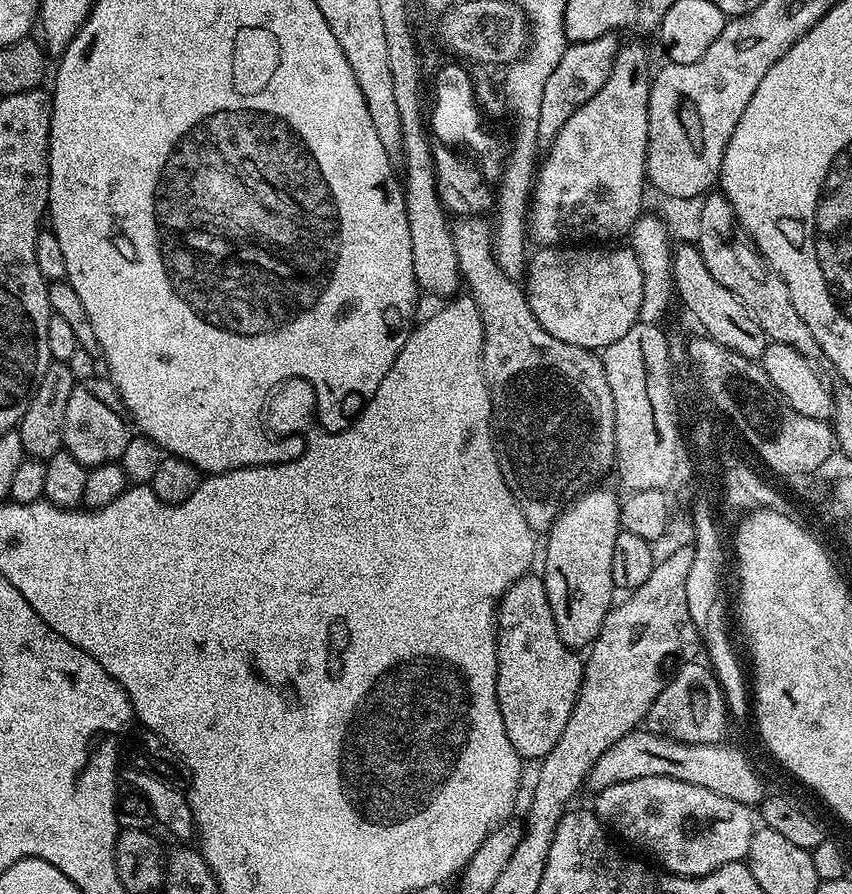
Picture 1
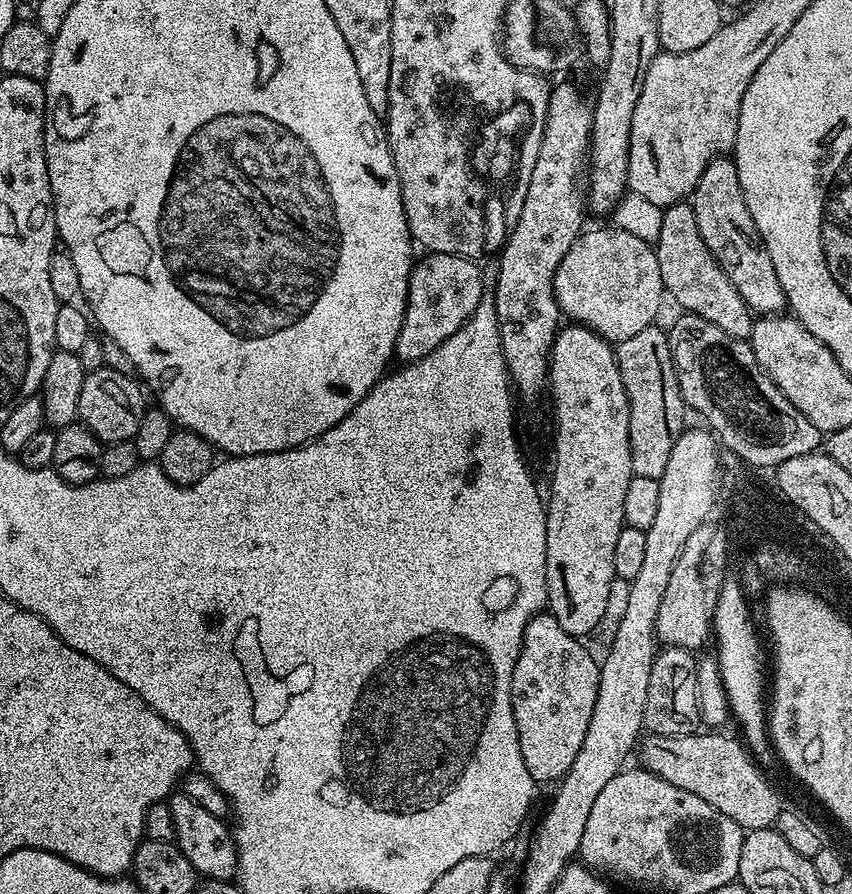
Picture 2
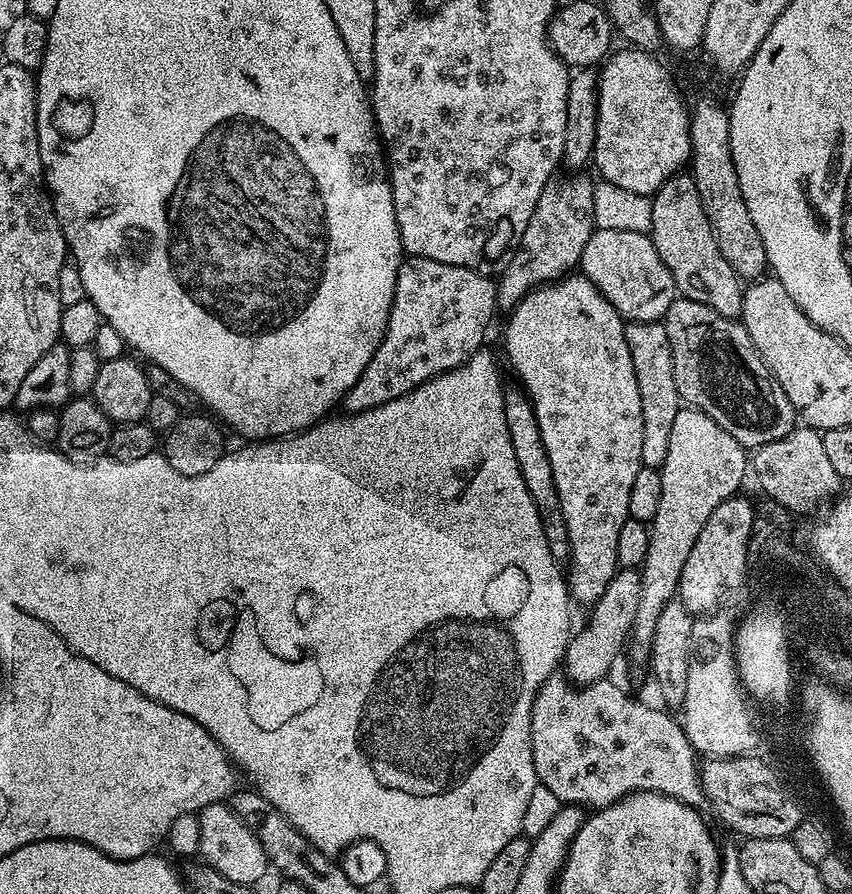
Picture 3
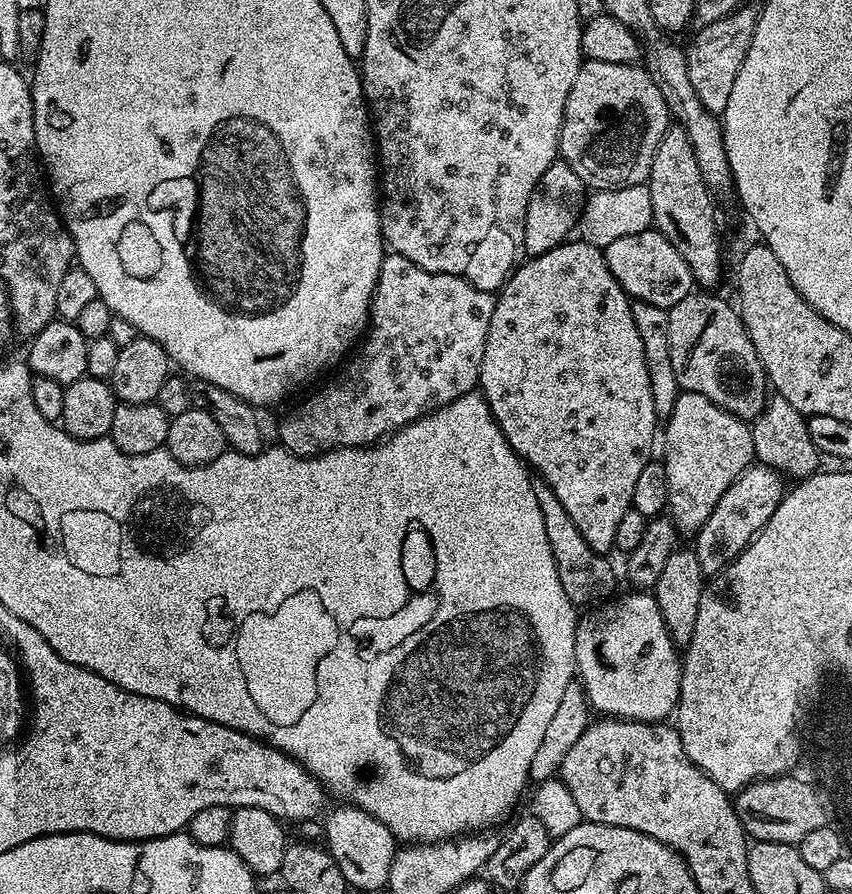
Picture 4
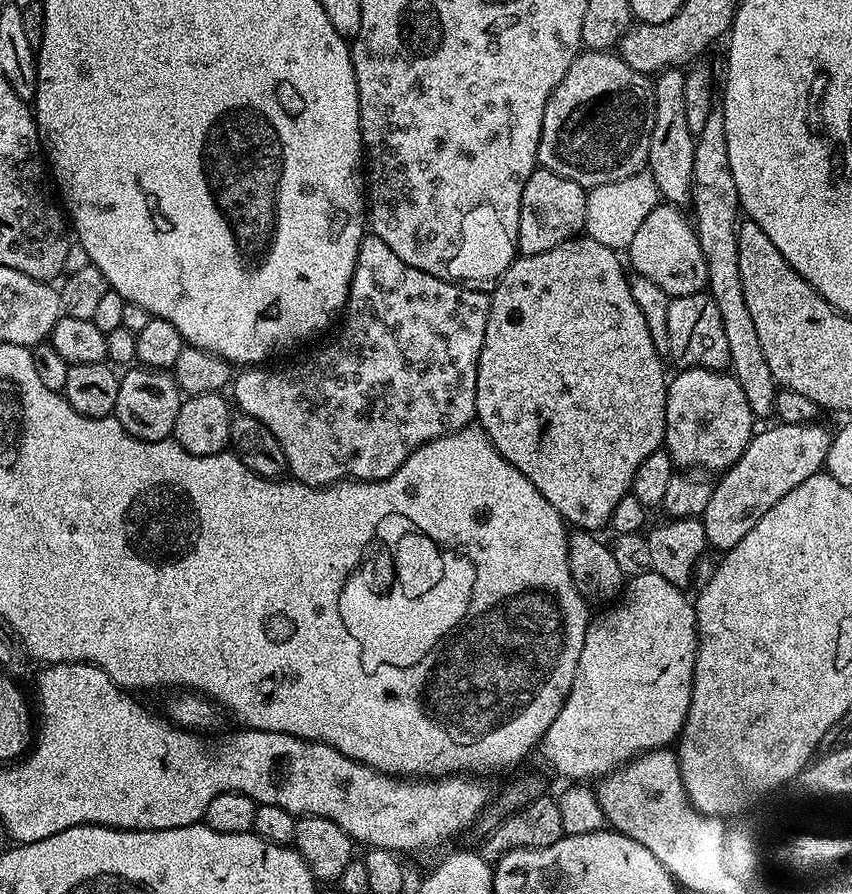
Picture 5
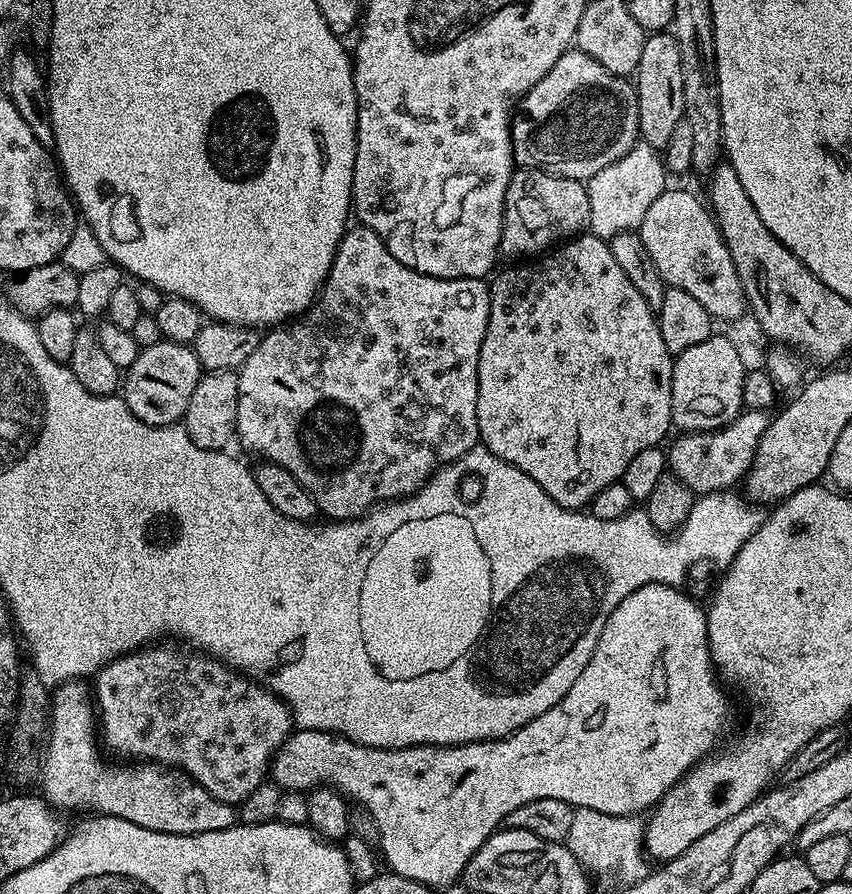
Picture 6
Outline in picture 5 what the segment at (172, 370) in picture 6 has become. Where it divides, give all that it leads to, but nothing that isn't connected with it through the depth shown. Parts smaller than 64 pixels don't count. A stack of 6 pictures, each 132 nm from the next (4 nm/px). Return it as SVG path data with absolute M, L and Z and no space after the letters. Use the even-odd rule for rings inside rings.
M132 366L128 373L120 376L118 402L114 413L118 422L134 438L146 442L167 440L175 433L178 410L182 403L182 393L171 371L158 368Z

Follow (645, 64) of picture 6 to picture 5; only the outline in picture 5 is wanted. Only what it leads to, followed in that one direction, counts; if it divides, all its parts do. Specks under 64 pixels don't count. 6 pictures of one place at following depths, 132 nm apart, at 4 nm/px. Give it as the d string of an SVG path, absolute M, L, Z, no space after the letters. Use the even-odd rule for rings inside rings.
M667 68L655 77L654 130L650 130L650 150L647 171L651 172L661 197L667 203L684 206L692 199L692 175L694 174L694 146L696 137L686 126L686 82L685 73L678 68Z

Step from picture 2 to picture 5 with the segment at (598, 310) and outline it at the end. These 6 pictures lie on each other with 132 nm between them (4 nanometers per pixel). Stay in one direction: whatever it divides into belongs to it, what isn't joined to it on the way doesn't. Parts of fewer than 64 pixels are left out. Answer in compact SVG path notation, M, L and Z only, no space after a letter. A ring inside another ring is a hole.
M661 202L657 208L650 210L646 222L642 222L638 234L634 234L634 242L630 242L626 250L630 268L632 263L631 271L650 278L650 282L662 286L662 290L673 298L702 292L708 287L706 258L702 258L702 246L698 246L693 221L680 212L683 211L677 205Z

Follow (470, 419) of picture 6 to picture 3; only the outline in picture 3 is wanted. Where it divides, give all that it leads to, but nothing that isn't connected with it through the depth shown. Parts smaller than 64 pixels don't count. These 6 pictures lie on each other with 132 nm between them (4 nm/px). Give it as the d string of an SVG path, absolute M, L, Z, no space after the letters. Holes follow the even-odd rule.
M408 256L401 259L398 278L394 286L394 302L390 306L390 318L386 334L374 350L374 358L366 366L362 378L354 382L342 401L345 413L365 412L382 406L394 398L410 394L418 386L444 372L462 366L475 354L481 351L484 335L488 332L488 323L492 315L498 312L496 307L496 280L483 276L483 271L462 266L450 266L446 262L434 262L434 258Z

